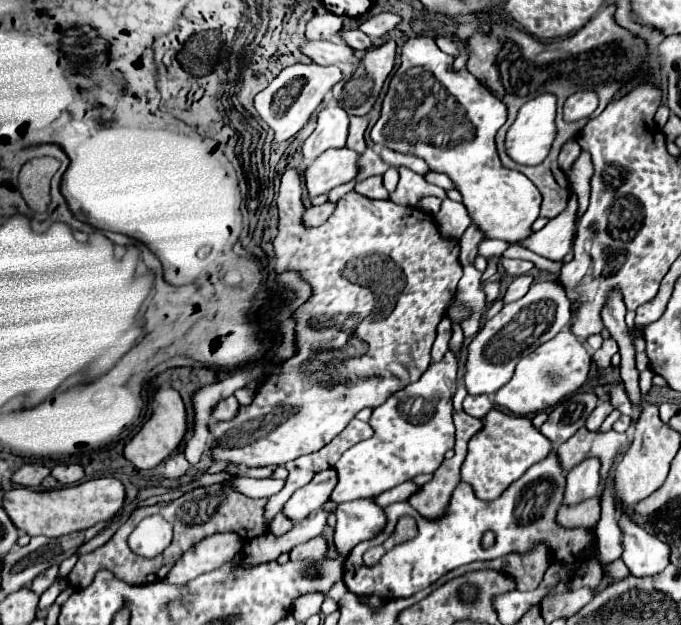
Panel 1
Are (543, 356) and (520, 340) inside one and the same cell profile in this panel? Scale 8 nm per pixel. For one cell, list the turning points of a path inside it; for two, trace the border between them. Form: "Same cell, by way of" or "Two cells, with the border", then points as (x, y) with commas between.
Two cells, with the border (492, 397), (499, 388), (509, 383), (517, 364), (523, 358), (529, 356), (541, 344), (545, 344), (545, 342), (557, 336), (559, 332), (569, 328)

